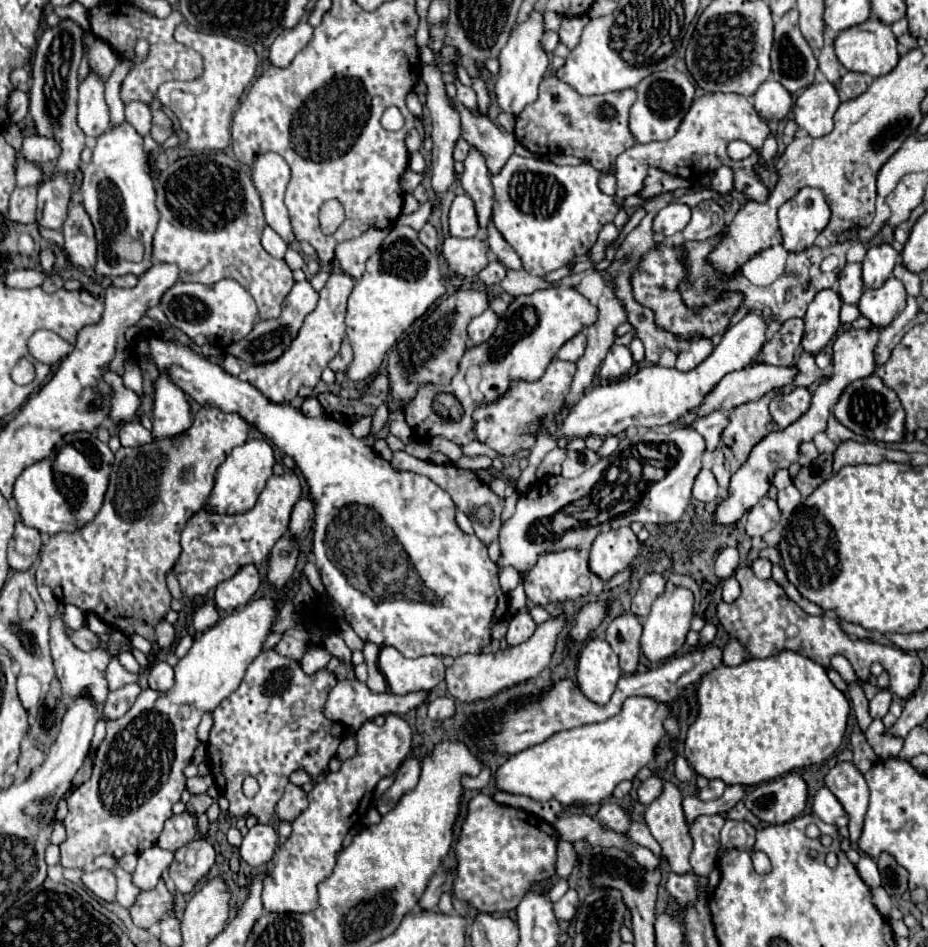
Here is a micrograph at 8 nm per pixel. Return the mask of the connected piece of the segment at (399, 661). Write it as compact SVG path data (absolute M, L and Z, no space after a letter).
M393 646L381 648L377 666L379 666L381 674L385 676L391 692L399 694L399 696L405 696L409 692L431 692L445 678L445 666L439 656L421 656L421 658L409 660L401 652L397 652Z

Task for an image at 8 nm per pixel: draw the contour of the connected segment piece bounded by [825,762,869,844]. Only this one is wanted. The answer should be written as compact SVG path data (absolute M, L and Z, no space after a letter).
M841 762L829 770L825 776L825 786L843 804L849 816L849 840L855 844L861 836L861 824L869 800L869 788L863 774L851 762Z

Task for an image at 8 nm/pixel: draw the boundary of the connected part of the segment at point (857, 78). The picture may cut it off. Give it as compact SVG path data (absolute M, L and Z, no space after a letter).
M847 72L845 76L841 76L839 80L839 90L847 96L847 98L855 98L861 92L865 92L867 88L867 80L863 74L859 72Z

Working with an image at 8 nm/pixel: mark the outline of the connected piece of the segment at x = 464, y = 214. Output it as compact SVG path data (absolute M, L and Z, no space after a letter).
M467 194L455 196L449 210L449 234L457 238L473 238L479 234L475 204Z

